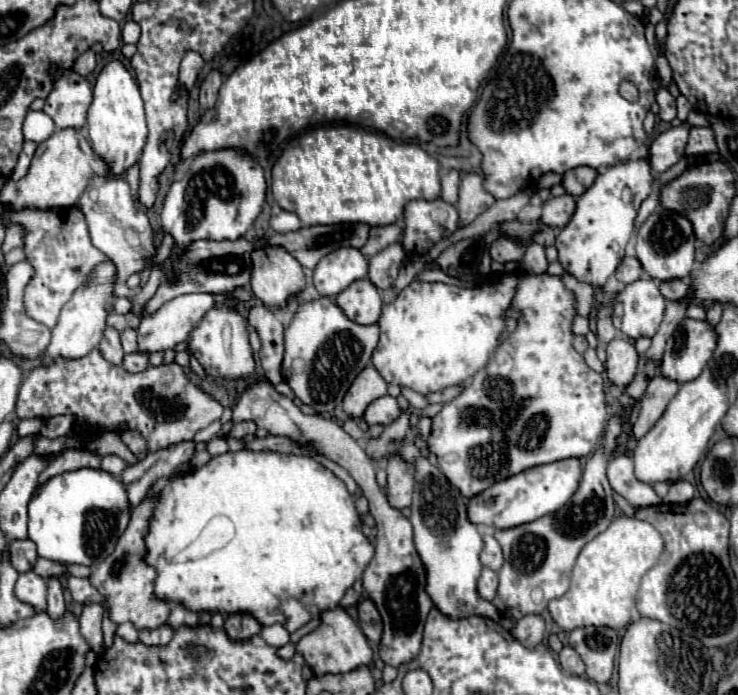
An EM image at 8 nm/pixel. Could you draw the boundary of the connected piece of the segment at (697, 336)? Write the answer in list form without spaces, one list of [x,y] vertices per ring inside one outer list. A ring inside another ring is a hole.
[[[684,319],[666,341],[660,375],[686,383],[696,379],[716,349],[716,333],[706,321]]]

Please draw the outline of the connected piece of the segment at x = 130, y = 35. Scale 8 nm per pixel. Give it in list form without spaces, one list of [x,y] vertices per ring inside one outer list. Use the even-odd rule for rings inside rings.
[[[128,19],[128,21],[124,23],[124,27],[122,27],[122,41],[124,41],[124,43],[136,43],[138,37],[140,37],[140,27],[138,27],[138,23],[134,23],[132,19]]]

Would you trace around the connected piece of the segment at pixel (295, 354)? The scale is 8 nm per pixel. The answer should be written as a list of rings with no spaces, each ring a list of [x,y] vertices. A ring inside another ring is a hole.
[[[320,297],[300,305],[284,333],[286,353],[282,363],[282,377],[302,403],[324,415],[332,413],[334,407],[342,403],[358,371],[368,365],[376,345],[378,325],[358,325],[350,321],[334,301]]]

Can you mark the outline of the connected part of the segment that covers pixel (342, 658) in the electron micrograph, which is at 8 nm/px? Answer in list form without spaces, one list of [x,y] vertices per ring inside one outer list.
[[[340,605],[320,615],[320,625],[296,643],[296,653],[304,657],[304,661],[308,663],[316,677],[322,677],[326,673],[346,673],[360,665],[372,663],[372,649],[366,637],[362,635],[358,623]]]

